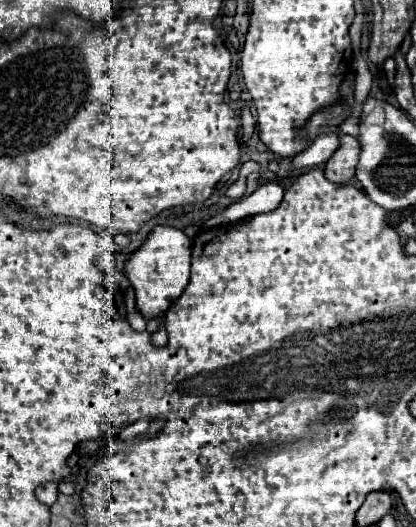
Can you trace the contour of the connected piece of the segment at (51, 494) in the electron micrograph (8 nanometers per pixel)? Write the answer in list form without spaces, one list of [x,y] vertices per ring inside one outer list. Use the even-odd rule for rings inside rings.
[[[49,482],[49,484],[43,484],[43,486],[39,486],[37,490],[35,490],[35,496],[37,496],[37,500],[39,502],[43,502],[43,504],[47,504],[47,506],[51,506],[55,500],[57,500],[57,484],[55,482]]]

